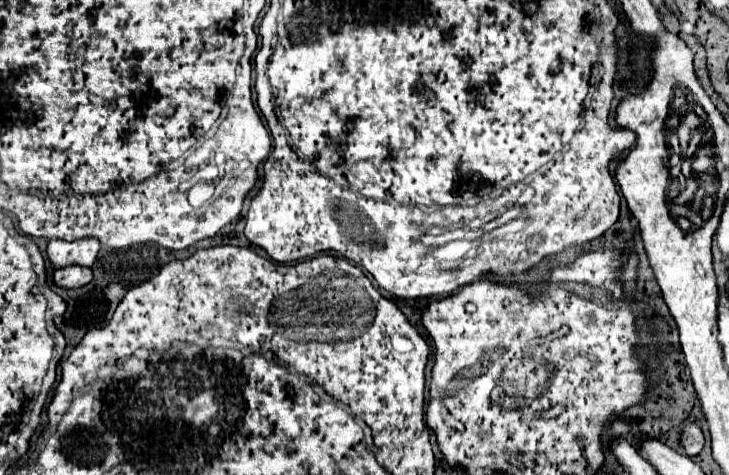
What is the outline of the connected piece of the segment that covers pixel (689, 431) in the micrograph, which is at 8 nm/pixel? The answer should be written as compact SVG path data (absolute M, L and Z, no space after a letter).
M687 424L681 432L681 446L685 448L687 456L697 456L703 450L705 436L697 424Z

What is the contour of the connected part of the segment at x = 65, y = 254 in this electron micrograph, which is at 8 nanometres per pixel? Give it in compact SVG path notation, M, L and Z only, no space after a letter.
M51 240L47 246L47 256L53 268L65 268L71 264L93 266L99 246L101 246L99 240L75 240L75 242Z

